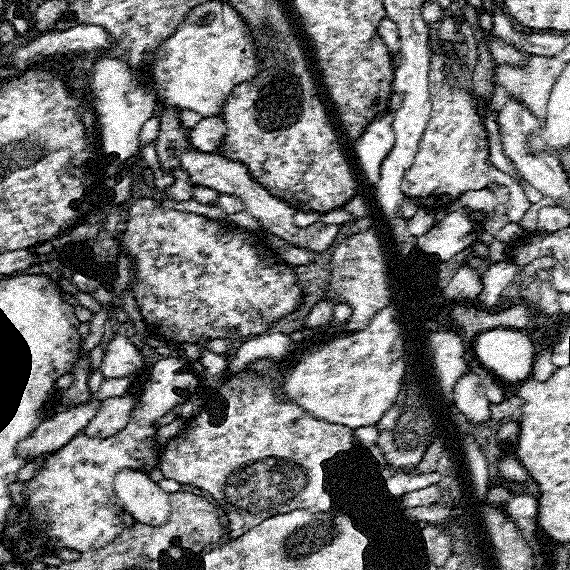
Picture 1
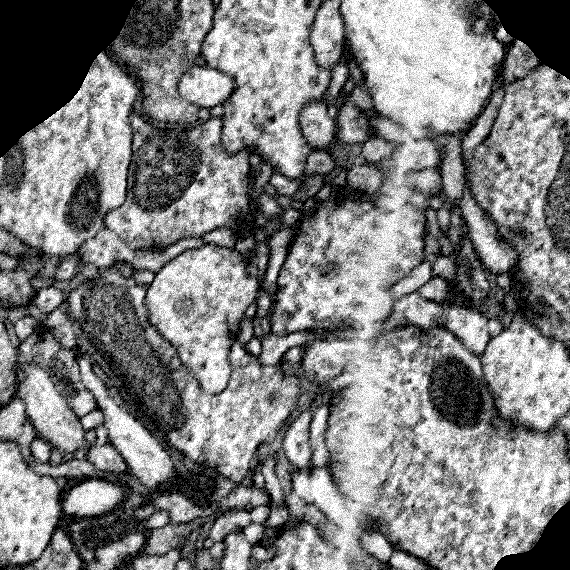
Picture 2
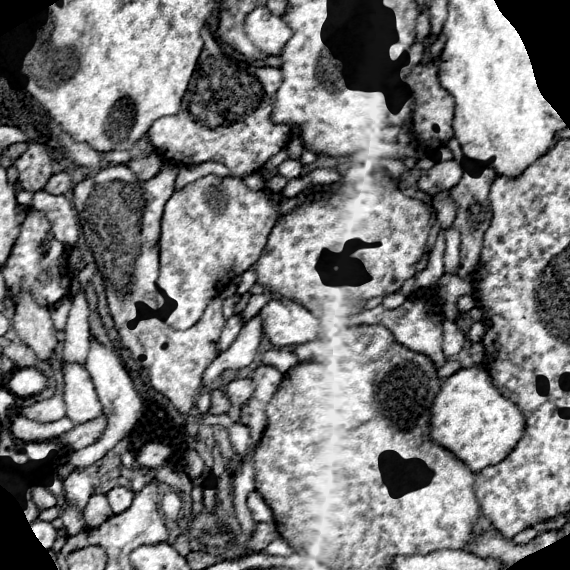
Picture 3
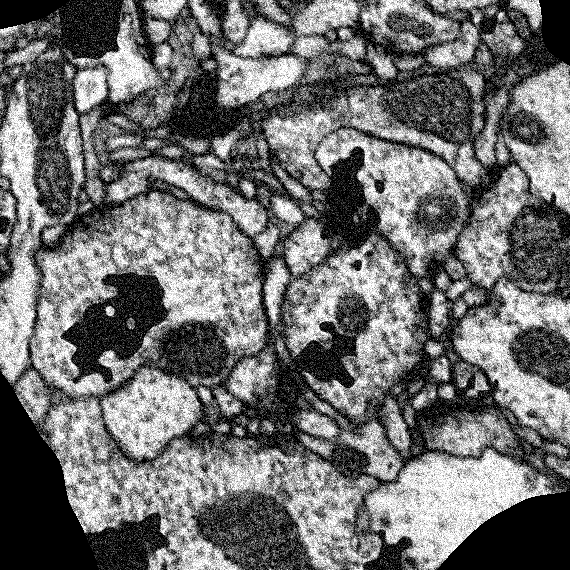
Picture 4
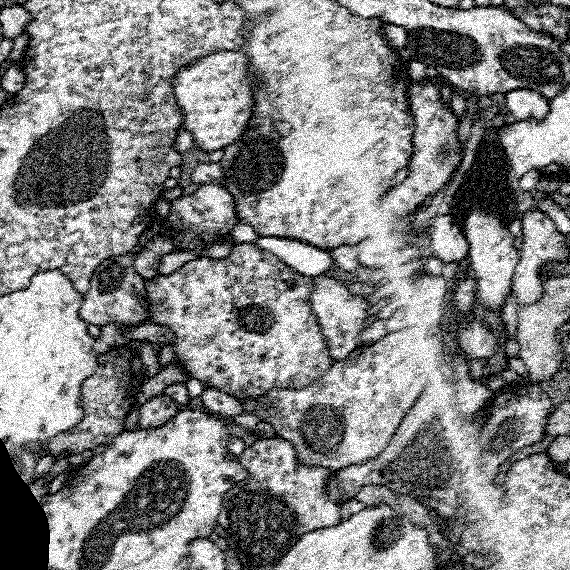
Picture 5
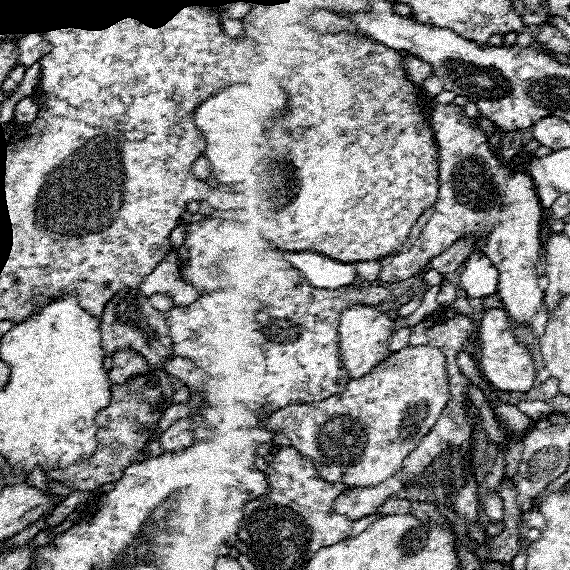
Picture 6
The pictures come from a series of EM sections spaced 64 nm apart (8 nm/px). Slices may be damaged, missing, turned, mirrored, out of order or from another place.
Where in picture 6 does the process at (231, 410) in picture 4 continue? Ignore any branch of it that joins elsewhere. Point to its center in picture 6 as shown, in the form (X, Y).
(88, 194)

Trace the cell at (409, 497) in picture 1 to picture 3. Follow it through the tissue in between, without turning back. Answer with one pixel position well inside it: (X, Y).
(58, 183)

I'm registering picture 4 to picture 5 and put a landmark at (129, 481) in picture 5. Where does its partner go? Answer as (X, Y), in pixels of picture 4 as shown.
(539, 385)

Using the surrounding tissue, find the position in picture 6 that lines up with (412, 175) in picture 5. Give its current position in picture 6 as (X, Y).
(441, 208)

